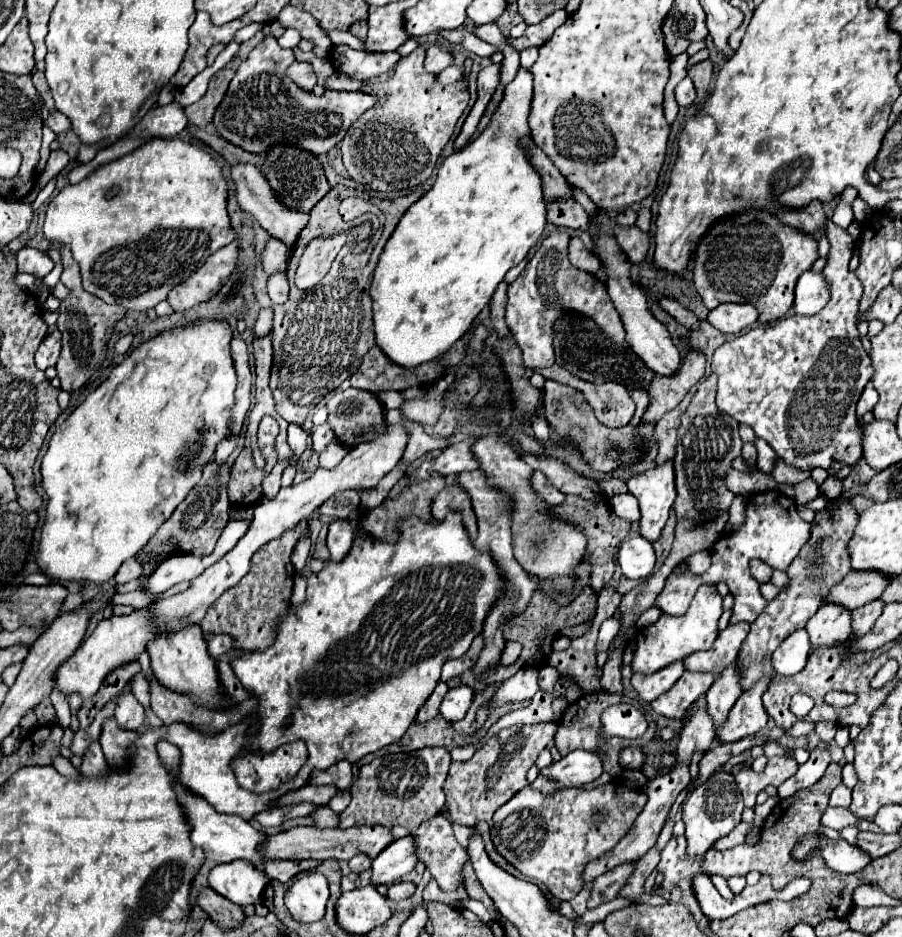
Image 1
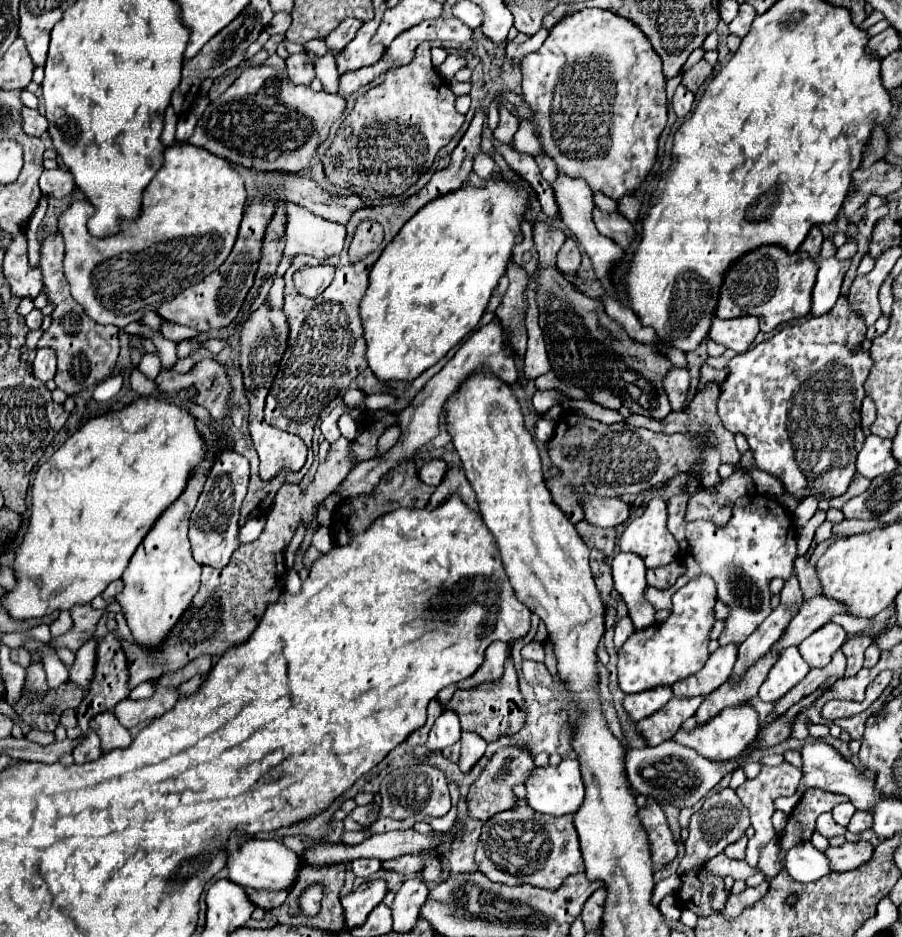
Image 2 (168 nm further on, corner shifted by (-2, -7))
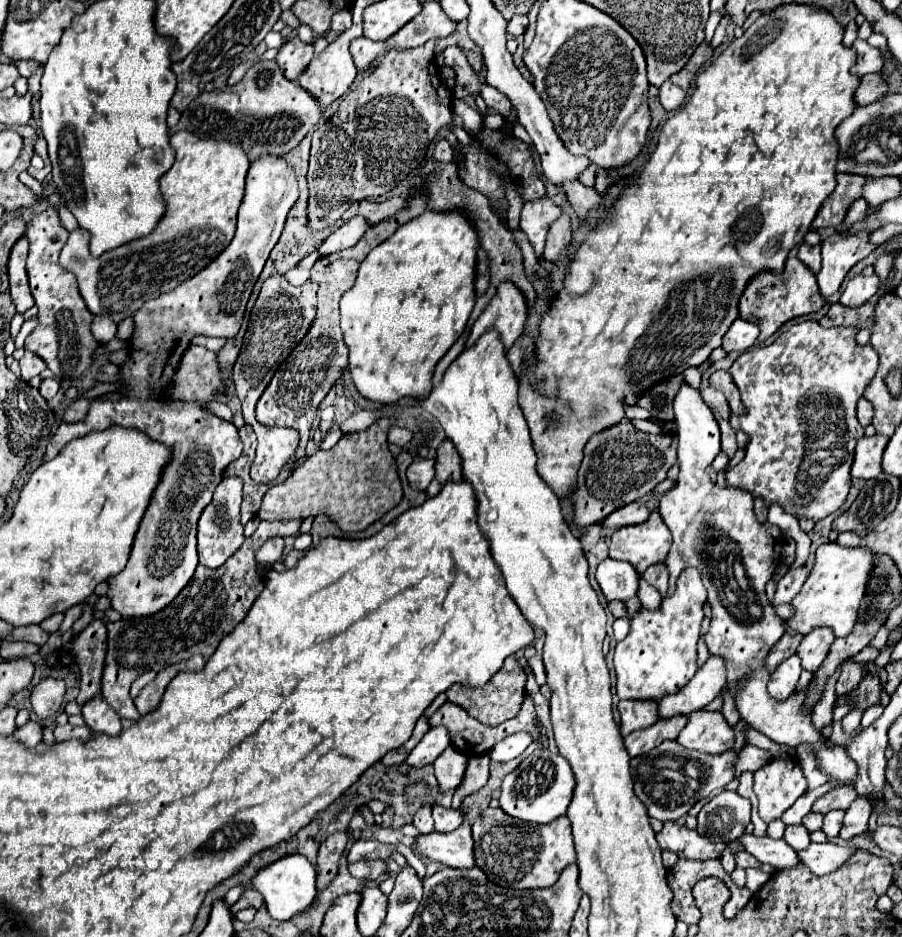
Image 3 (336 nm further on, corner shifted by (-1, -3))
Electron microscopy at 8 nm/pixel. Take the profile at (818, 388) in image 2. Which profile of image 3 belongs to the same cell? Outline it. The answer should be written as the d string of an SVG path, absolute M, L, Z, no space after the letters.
M801 321L801 323L795 323L789 327L789 331L781 333L771 345L765 345L765 347L759 347L759 349L751 349L751 351L745 351L741 353L735 363L731 365L731 375L733 375L733 381L741 393L741 403L745 407L745 415L735 415L731 413L729 415L729 425L733 425L735 431L743 431L749 435L749 445L747 445L747 453L743 457L743 461L733 467L731 471L725 473L725 479L727 479L727 485L737 485L737 487L743 487L747 489L749 493L753 495L761 495L767 505L771 503L779 503L785 511L797 515L797 517L809 517L809 519L823 519L827 517L829 513L837 511L845 499L847 499L847 493L849 493L849 487L851 487L851 463L853 463L853 451L855 451L855 445L857 441L863 437L863 427L861 423L857 421L857 415L855 415L855 405L859 401L859 397L863 395L863 389L865 385L869 383L869 379L875 375L877 371L877 351L871 347L871 345L859 345L855 341L855 335L857 335L857 327L821 327L819 321Z

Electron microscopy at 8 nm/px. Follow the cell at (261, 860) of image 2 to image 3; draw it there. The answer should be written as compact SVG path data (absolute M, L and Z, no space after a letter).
M291 853L291 855L283 855L281 859L261 867L259 871L255 871L255 875L249 879L249 883L239 883L233 889L229 889L229 893L225 895L225 901L229 905L233 905L247 889L255 889L255 891L259 891L265 897L265 905L267 905L269 915L273 919L285 921L285 919L291 919L293 915L303 913L303 911L307 911L311 907L311 903L317 897L315 879L317 879L315 867L303 855Z

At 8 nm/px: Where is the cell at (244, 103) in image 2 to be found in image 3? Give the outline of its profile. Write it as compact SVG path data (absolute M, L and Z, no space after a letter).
M275 59L259 61L245 77L233 85L215 89L211 93L201 93L187 111L183 111L179 123L169 129L169 133L191 131L199 137L209 137L217 141L233 141L241 145L249 161L257 161L259 157L273 155L283 157L291 149L295 149L307 131L321 119L323 107L321 103L297 83L285 79Z

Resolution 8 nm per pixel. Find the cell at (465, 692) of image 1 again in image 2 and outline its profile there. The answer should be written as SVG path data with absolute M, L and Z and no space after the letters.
M442 713L436 719L434 727L430 729L426 749L428 749L428 753L440 753L446 747L454 745L458 739L460 739L458 717L454 717L454 713Z

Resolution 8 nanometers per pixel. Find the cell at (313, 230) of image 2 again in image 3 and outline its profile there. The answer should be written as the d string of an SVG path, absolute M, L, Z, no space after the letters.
M353 217L349 221L345 221L339 229L335 229L331 233L331 237L323 239L321 243L317 243L317 251L321 255L329 255L329 253L337 253L337 251L343 251L343 249L349 249L353 247L365 233L369 225L365 223L363 217Z

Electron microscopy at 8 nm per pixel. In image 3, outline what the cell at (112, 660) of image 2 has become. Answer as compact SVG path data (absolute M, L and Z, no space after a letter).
M93 619L73 641L71 651L81 667L81 691L77 703L83 707L91 697L101 693L101 673L107 653L107 629L101 619Z

